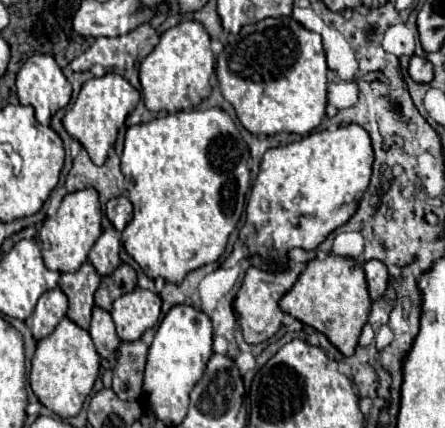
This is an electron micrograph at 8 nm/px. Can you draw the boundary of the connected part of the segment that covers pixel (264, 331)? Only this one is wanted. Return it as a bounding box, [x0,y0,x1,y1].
[234,267,296,345]

